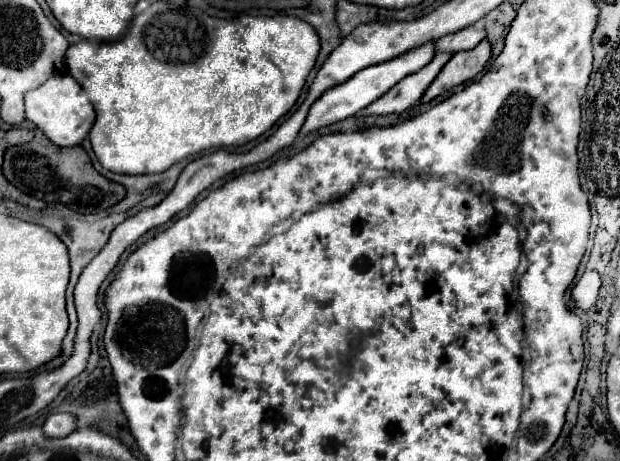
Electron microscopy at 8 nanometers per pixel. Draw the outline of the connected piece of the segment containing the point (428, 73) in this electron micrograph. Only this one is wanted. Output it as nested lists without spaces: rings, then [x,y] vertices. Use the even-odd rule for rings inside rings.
[[[447,52],[435,54],[435,58],[427,66],[423,66],[419,72],[413,72],[411,76],[405,76],[399,84],[395,84],[395,88],[391,88],[391,92],[375,100],[375,104],[367,106],[365,114],[391,114],[391,112],[399,114],[409,106],[413,106],[417,100],[421,100],[421,96],[425,94],[425,90],[429,88],[429,84],[435,80],[437,72],[447,64],[449,58],[451,56],[447,56]]]

